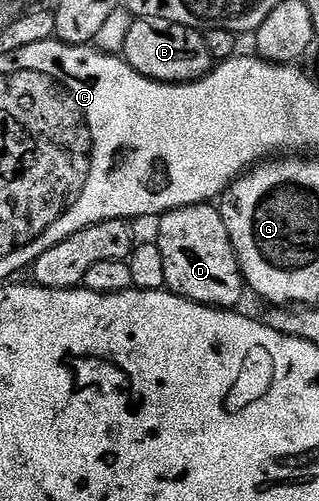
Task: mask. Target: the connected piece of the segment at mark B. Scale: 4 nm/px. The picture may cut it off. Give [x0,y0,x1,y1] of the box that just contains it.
[121,18,216,83]

